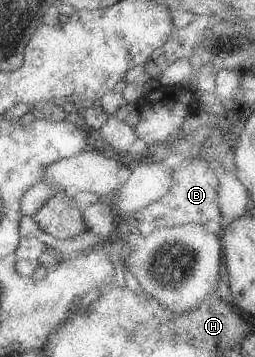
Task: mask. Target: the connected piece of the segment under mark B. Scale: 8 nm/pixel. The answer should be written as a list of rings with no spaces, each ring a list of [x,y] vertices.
[[[208,157],[193,160],[186,166],[175,169],[174,182],[170,192],[156,202],[146,205],[136,211],[136,218],[142,222],[150,222],[156,228],[177,227],[188,223],[205,225],[206,222],[222,223],[221,208],[219,205],[219,176],[216,166],[206,162]]]

